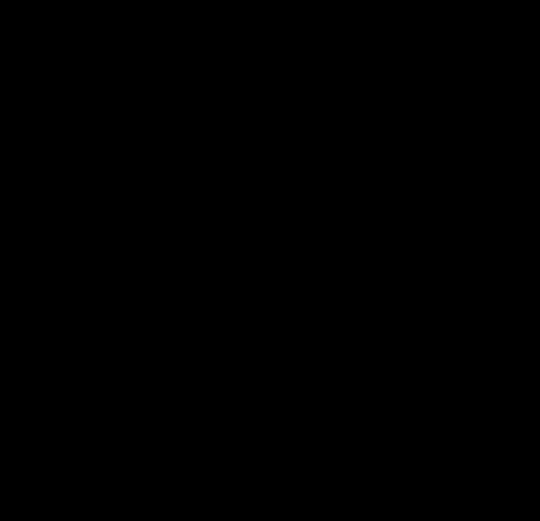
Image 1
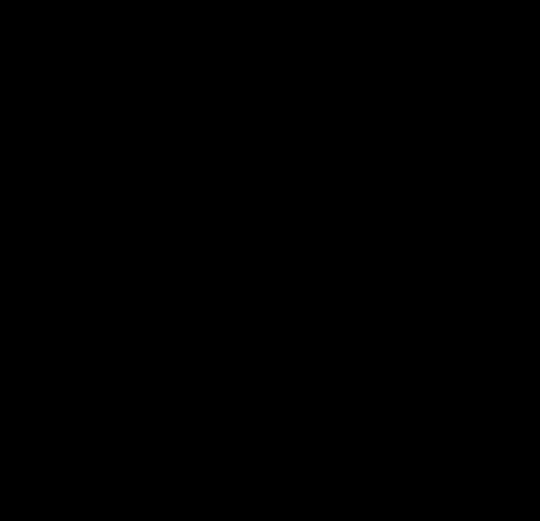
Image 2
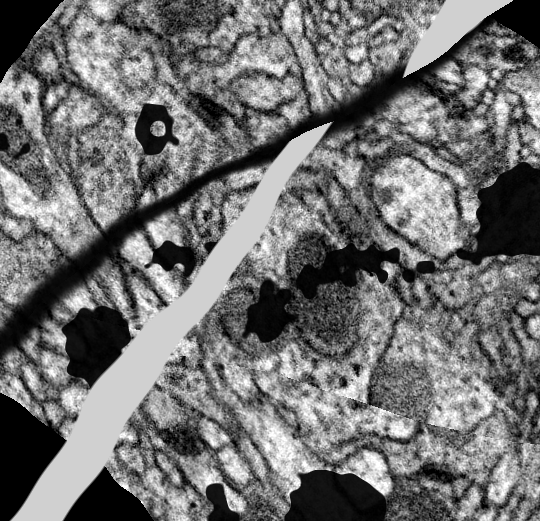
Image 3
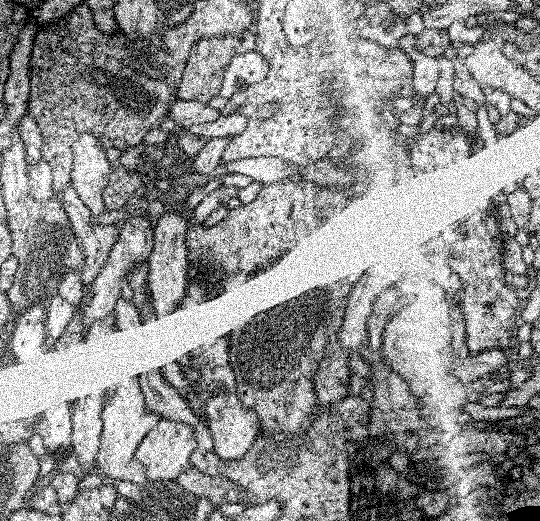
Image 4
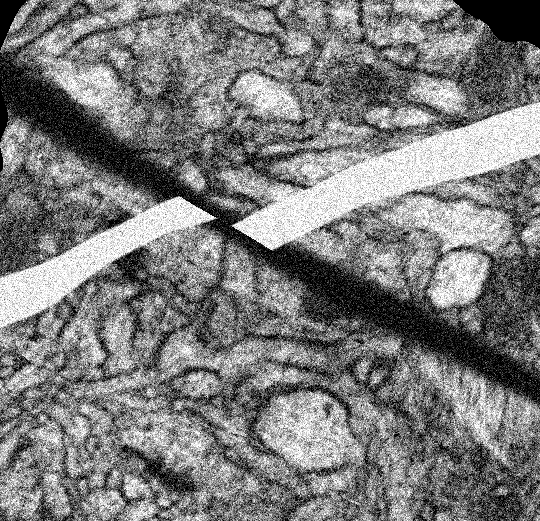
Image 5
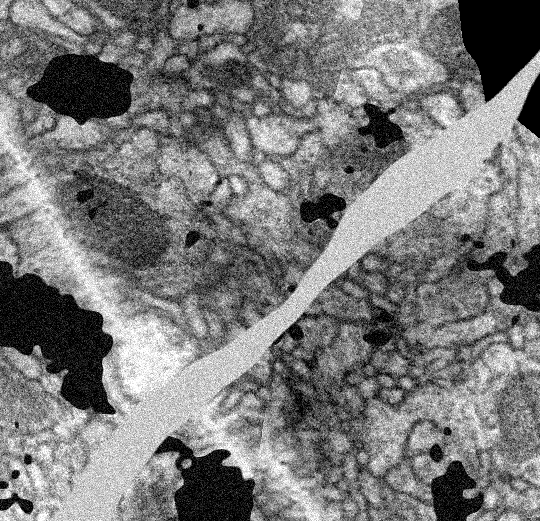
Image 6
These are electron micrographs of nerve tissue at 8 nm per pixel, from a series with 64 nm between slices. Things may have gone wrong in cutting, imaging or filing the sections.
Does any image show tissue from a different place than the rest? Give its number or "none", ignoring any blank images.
none

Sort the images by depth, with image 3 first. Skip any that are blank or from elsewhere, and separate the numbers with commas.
3, 5, 4, 6

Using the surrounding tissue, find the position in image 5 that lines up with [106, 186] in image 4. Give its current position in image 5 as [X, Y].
[277, 117]

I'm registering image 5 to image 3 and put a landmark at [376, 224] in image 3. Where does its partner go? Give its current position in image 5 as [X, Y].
[322, 381]

